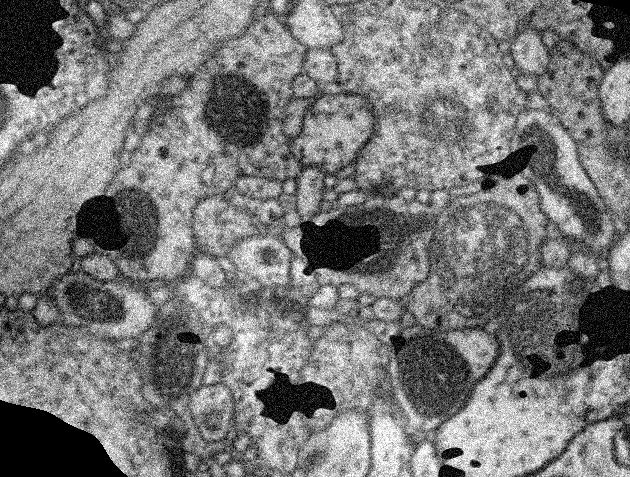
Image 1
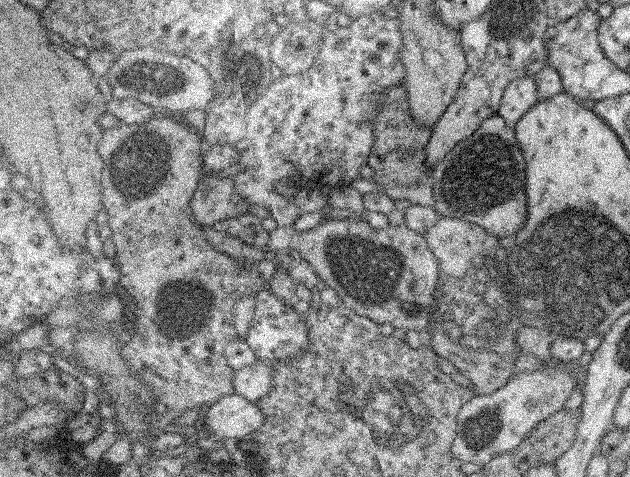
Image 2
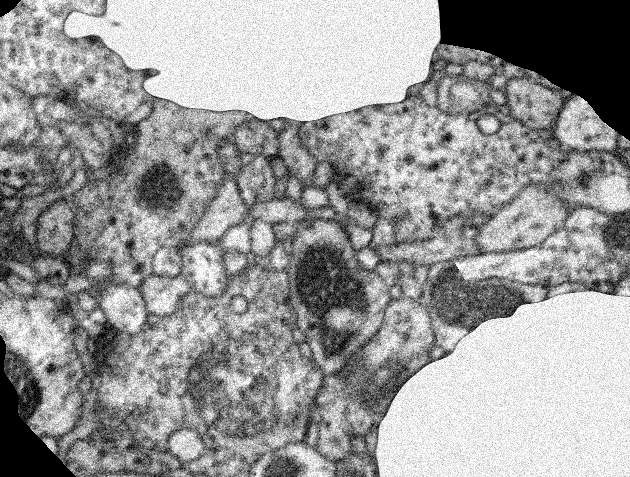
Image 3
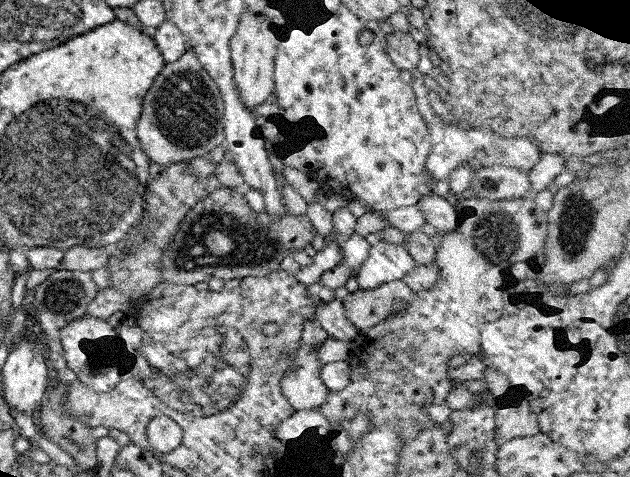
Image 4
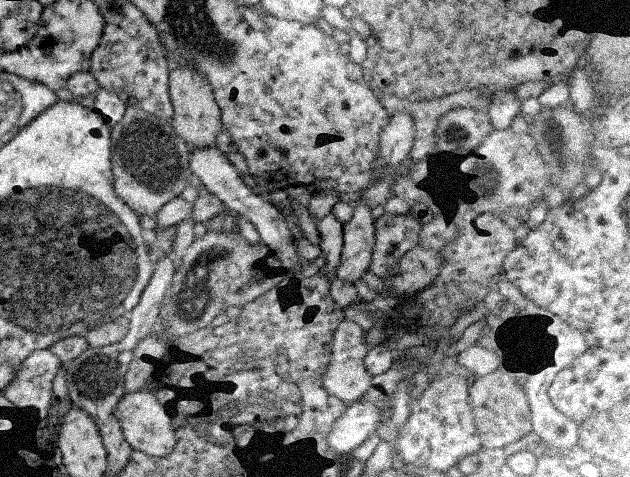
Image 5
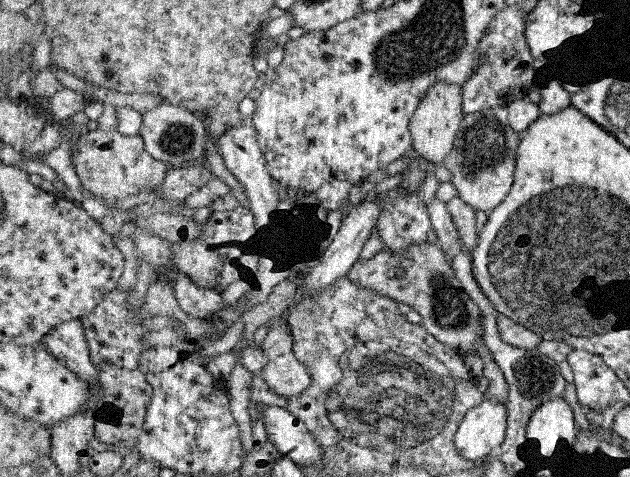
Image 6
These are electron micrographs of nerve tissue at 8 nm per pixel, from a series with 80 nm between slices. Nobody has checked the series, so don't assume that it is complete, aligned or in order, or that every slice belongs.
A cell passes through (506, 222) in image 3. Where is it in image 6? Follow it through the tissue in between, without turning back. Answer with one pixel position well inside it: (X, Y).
(434, 127)

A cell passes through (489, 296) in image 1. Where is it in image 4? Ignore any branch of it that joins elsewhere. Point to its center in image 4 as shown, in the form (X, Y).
(134, 270)

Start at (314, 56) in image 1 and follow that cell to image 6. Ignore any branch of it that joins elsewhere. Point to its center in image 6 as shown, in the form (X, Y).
(284, 374)

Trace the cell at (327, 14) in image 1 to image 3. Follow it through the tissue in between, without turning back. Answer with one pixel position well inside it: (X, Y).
(122, 304)

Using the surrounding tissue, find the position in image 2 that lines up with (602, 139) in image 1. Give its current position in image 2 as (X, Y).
(535, 462)

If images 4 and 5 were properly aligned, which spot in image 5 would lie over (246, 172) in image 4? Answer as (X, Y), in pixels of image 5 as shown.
(228, 199)

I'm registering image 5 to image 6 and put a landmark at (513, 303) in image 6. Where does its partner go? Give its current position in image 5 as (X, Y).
(116, 303)

